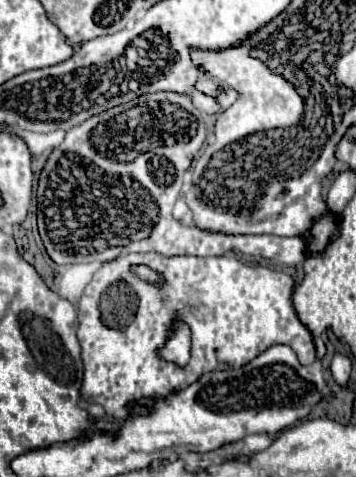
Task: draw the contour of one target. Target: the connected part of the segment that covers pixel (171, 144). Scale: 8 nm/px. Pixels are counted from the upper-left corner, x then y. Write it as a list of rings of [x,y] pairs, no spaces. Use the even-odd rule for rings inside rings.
[[[154,92],[154,94],[144,94],[140,98],[134,98],[132,102],[114,106],[112,110],[100,112],[88,120],[84,120],[80,126],[74,126],[66,132],[64,140],[60,146],[56,146],[52,150],[52,154],[48,156],[42,172],[40,172],[40,180],[38,180],[38,230],[40,230],[40,238],[50,254],[50,258],[56,264],[74,264],[74,262],[108,262],[118,254],[130,254],[130,252],[158,252],[164,258],[172,258],[172,256],[224,256],[228,252],[242,252],[242,254],[254,254],[254,256],[262,256],[272,260],[274,264],[280,266],[294,266],[298,262],[302,262],[306,258],[304,254],[304,240],[300,236],[294,238],[282,238],[282,236],[226,236],[226,234],[210,234],[210,232],[202,232],[196,226],[182,226],[180,222],[176,222],[170,214],[176,198],[180,196],[180,188],[182,188],[182,176],[184,172],[190,168],[190,162],[194,158],[194,154],[200,150],[202,146],[202,136],[200,130],[204,128],[204,116],[198,108],[194,108],[194,104],[190,102],[188,96],[176,94],[176,92]]]

